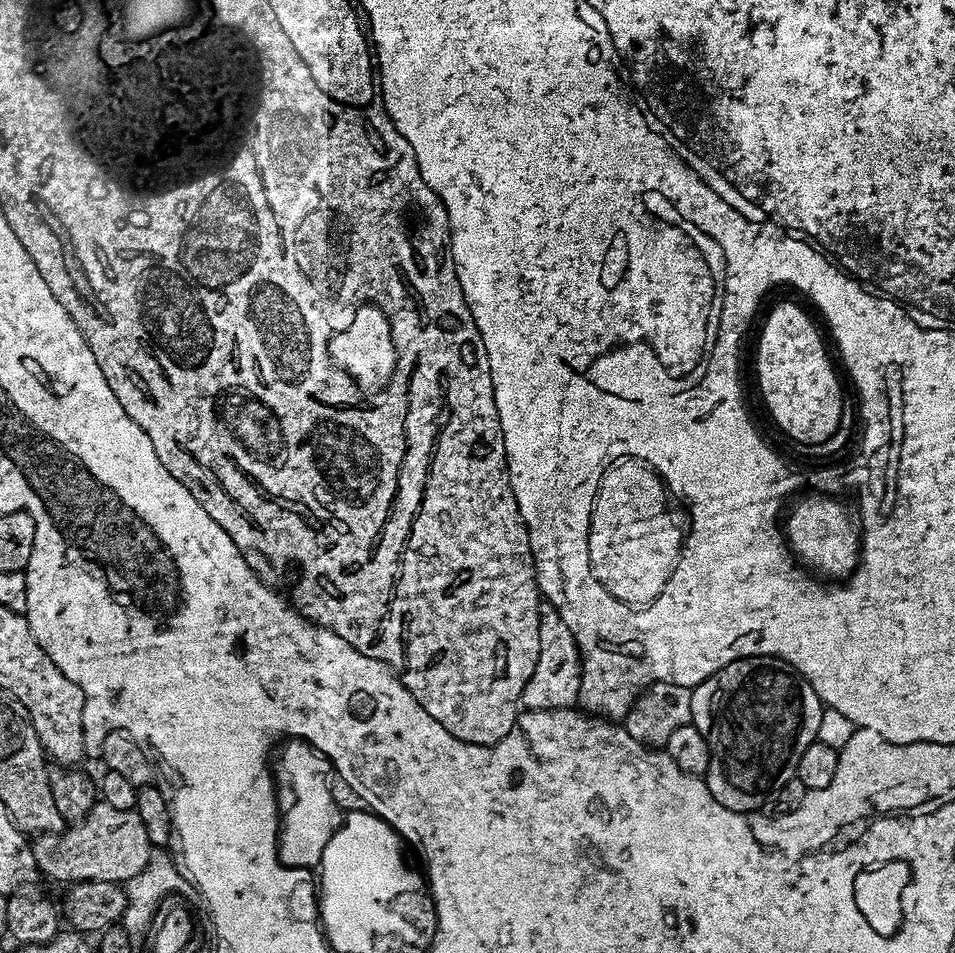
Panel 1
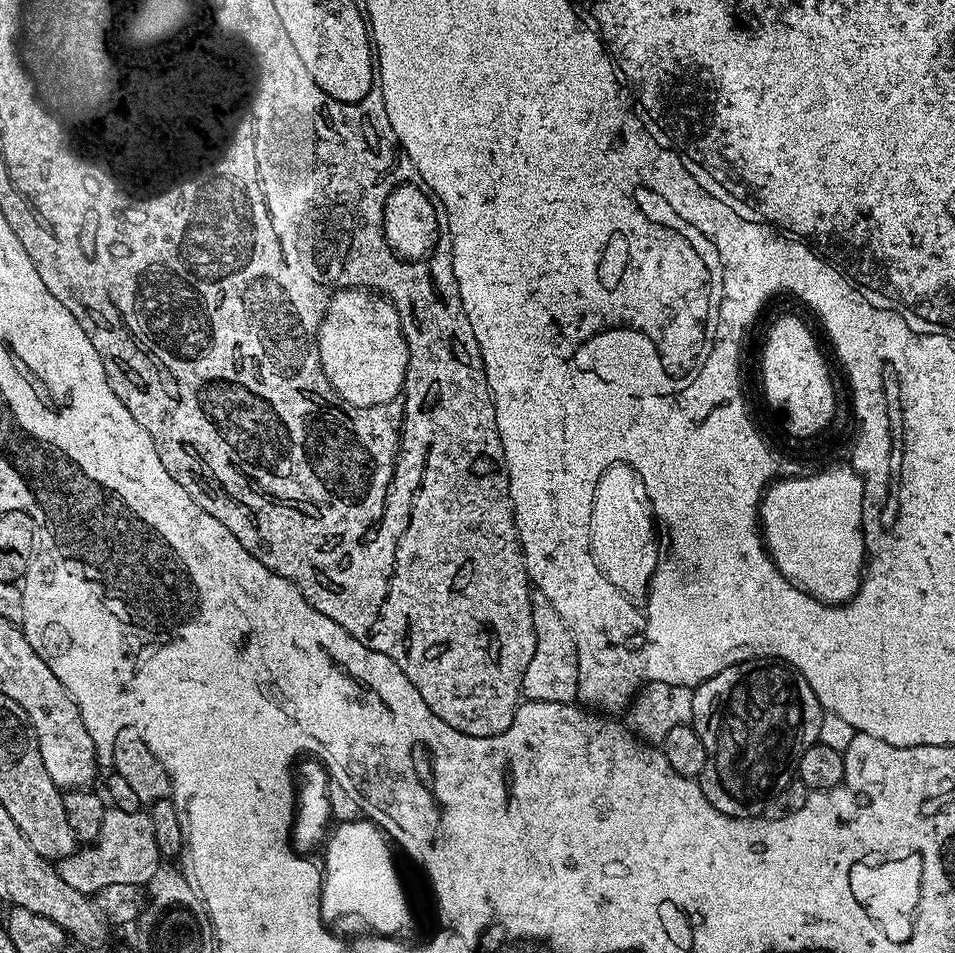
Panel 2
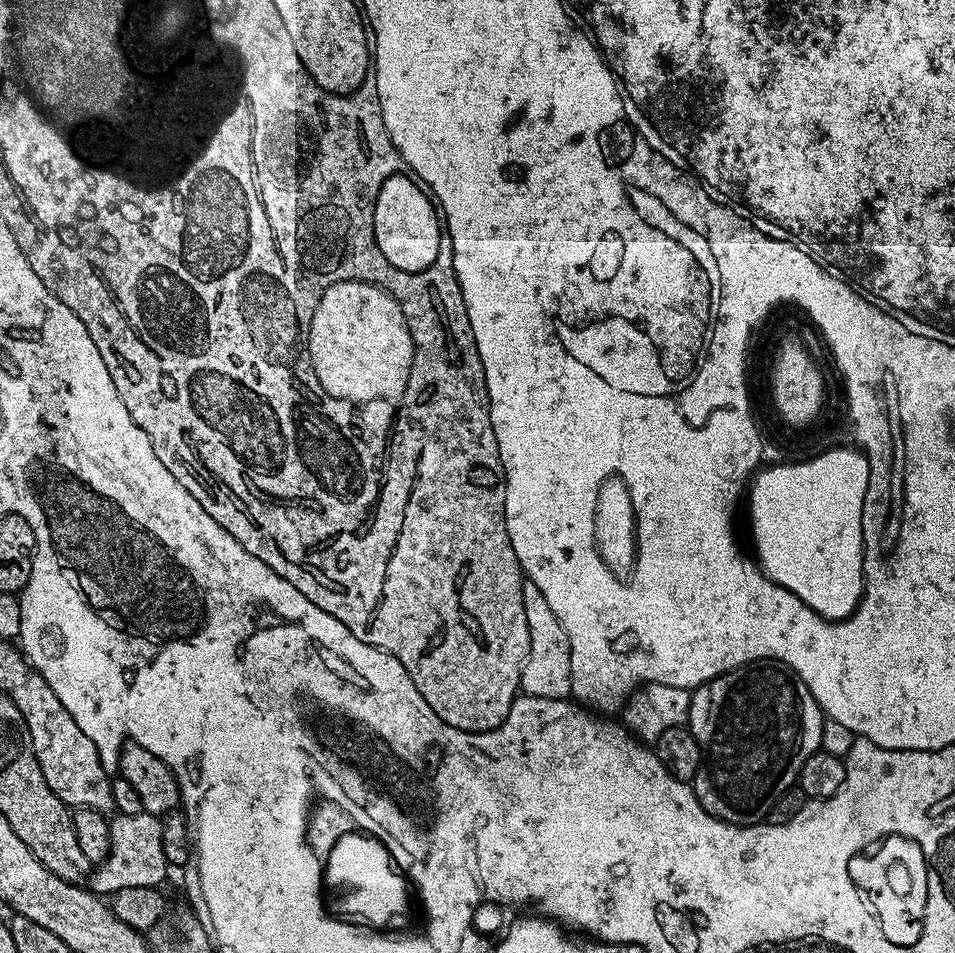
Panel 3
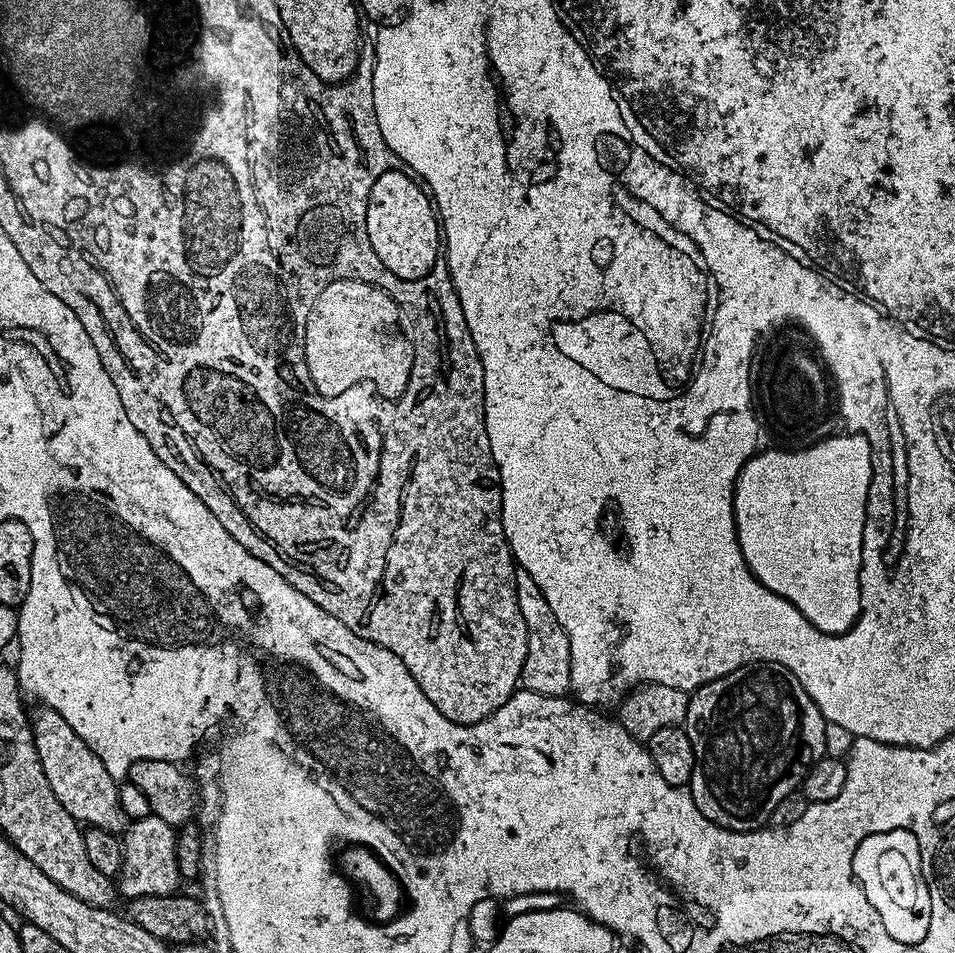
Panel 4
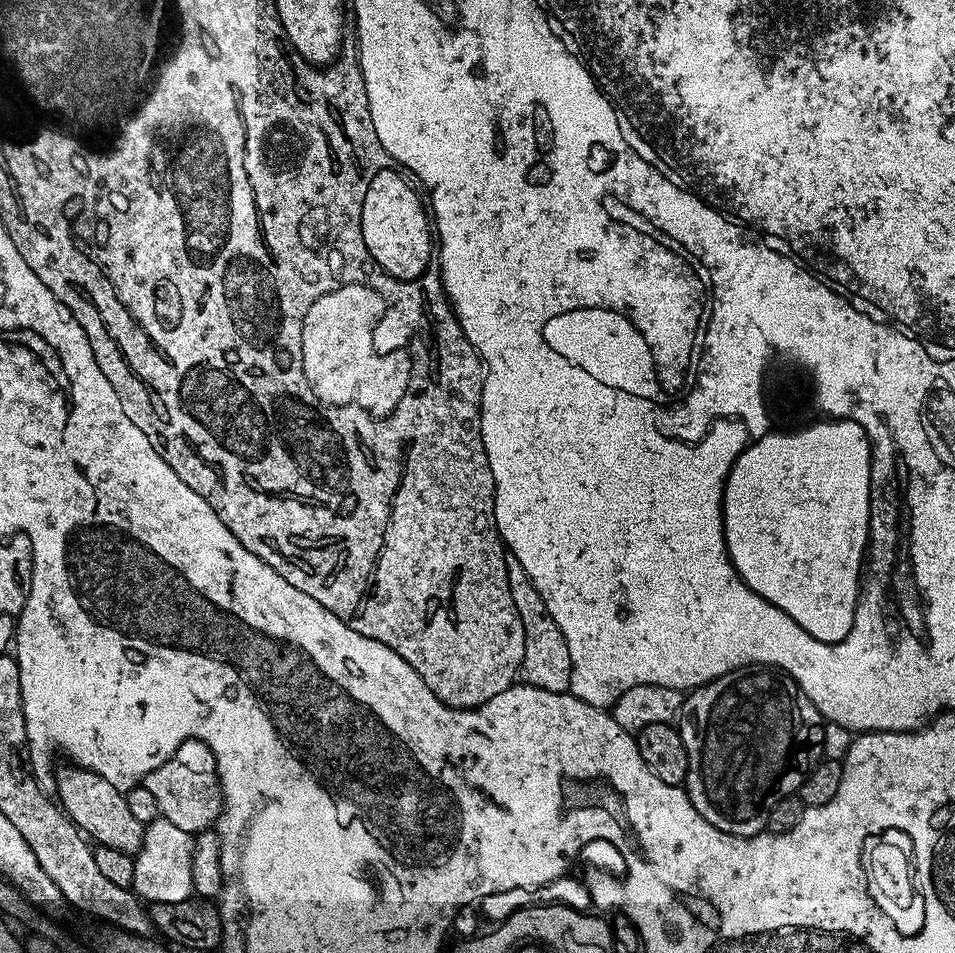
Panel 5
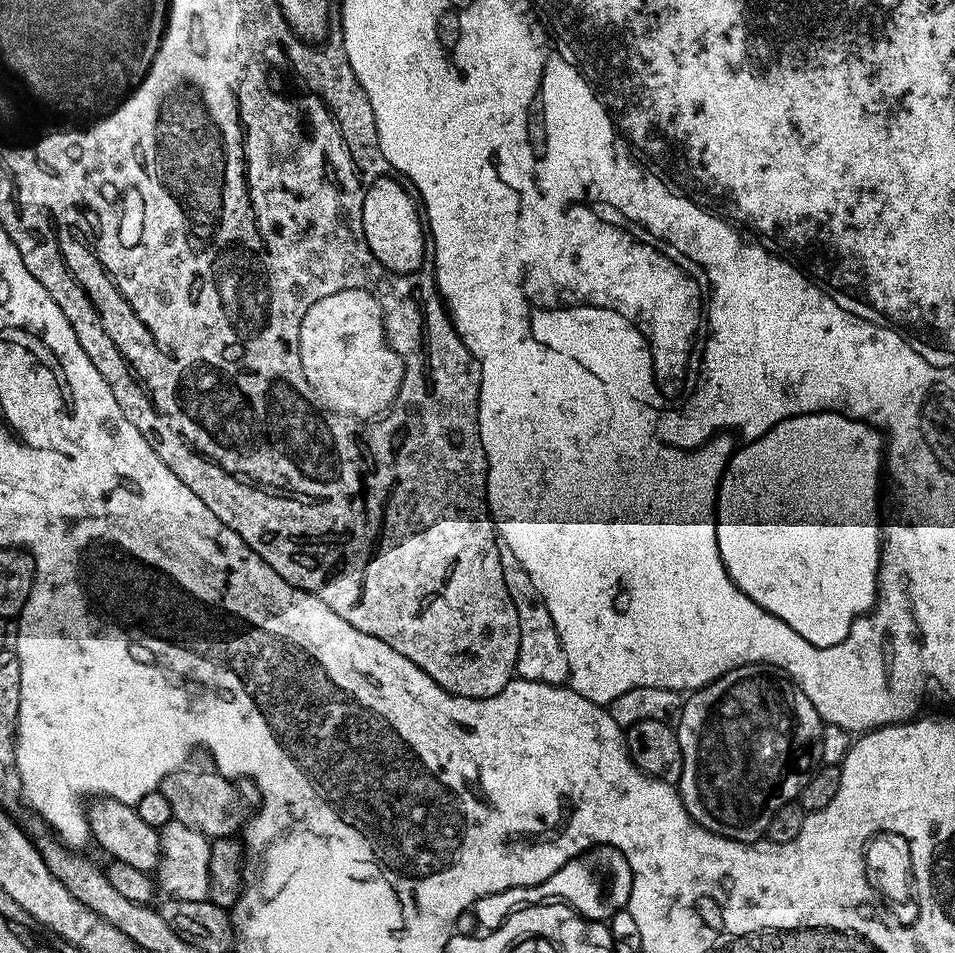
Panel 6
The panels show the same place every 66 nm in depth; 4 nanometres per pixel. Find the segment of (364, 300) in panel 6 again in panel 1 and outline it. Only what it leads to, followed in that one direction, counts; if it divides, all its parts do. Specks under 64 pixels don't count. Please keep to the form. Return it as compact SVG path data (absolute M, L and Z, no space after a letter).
M361 305L356 309L350 326L344 332L333 335L330 355L334 363L355 380L363 391L378 391L389 383L398 363L392 332L394 326L379 307Z

